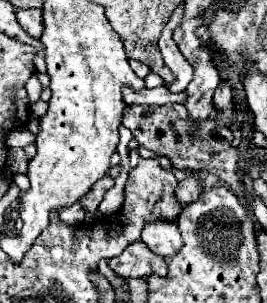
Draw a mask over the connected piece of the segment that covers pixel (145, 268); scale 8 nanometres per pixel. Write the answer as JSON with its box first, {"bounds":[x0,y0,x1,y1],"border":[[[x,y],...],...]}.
{"bounds":[108,240,166,278],"border":[[[142,240],[132,242],[120,256],[110,258],[108,266],[120,274],[122,278],[140,278],[150,276],[152,272],[164,276],[166,274],[166,260],[158,254],[154,254]]]}

